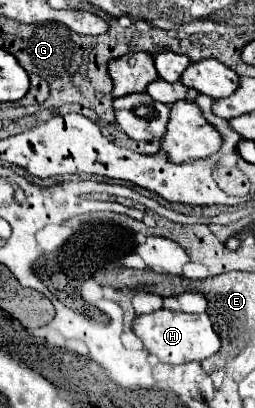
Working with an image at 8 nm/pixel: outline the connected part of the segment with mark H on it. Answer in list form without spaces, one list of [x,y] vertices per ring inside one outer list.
[[[161,308],[151,314],[135,318],[133,332],[143,340],[149,354],[157,356],[165,364],[201,362],[205,358],[211,358],[221,346],[207,314],[183,314],[183,312],[171,312]]]

